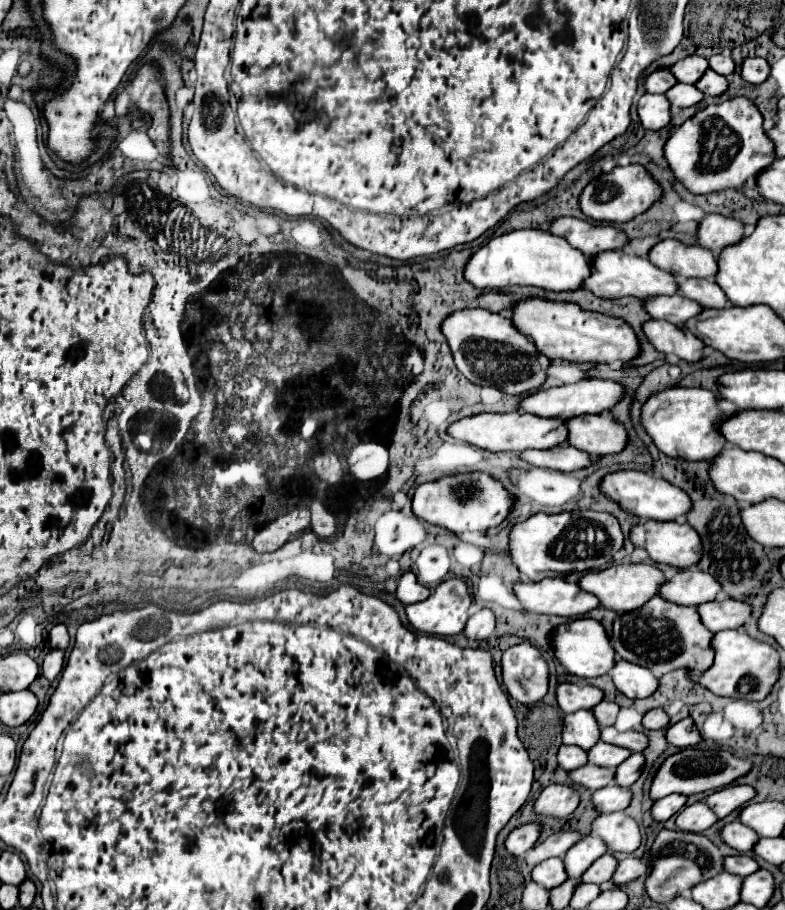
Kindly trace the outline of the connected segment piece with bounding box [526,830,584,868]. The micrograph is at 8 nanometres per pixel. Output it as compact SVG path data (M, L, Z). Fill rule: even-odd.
M566 830L566 832L558 832L558 834L552 834L548 836L544 842L536 844L528 854L526 854L526 862L530 868L534 868L536 864L552 858L552 856L560 856L564 858L566 852L578 842L582 840L584 834L582 832L576 832L576 830Z

